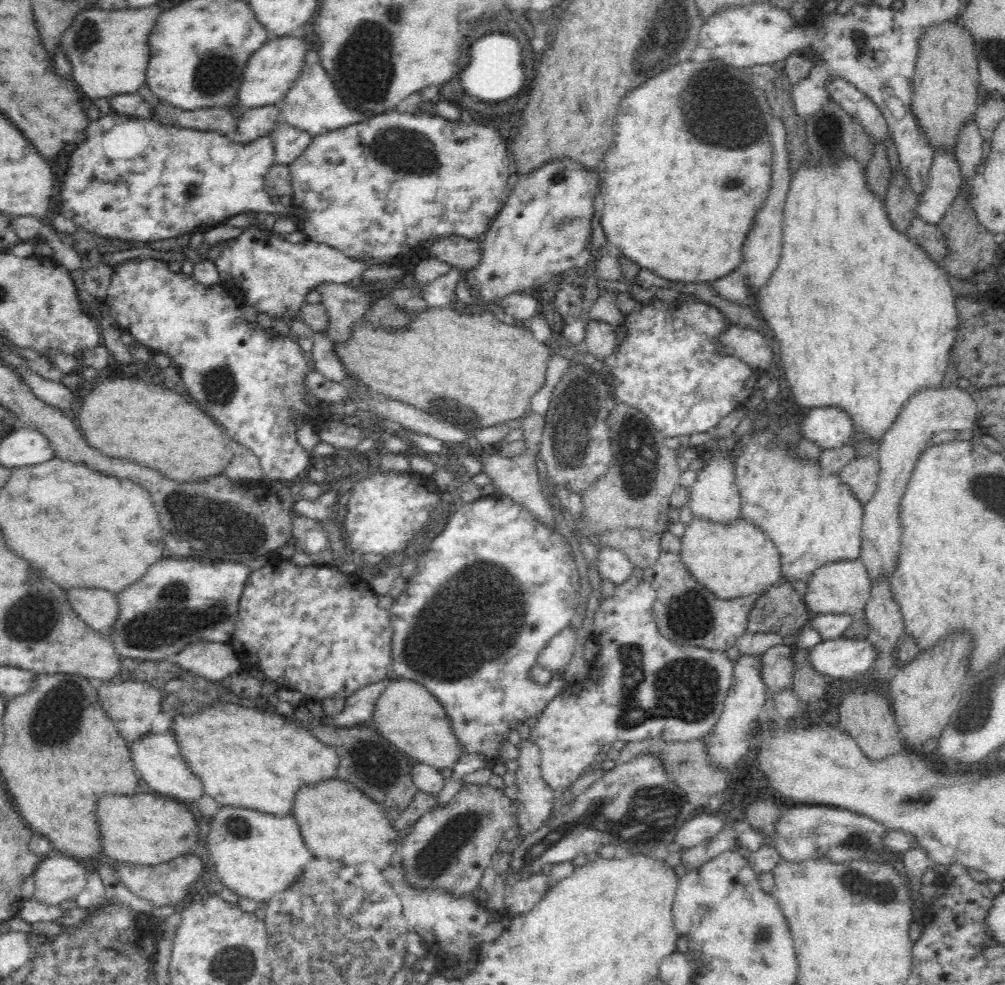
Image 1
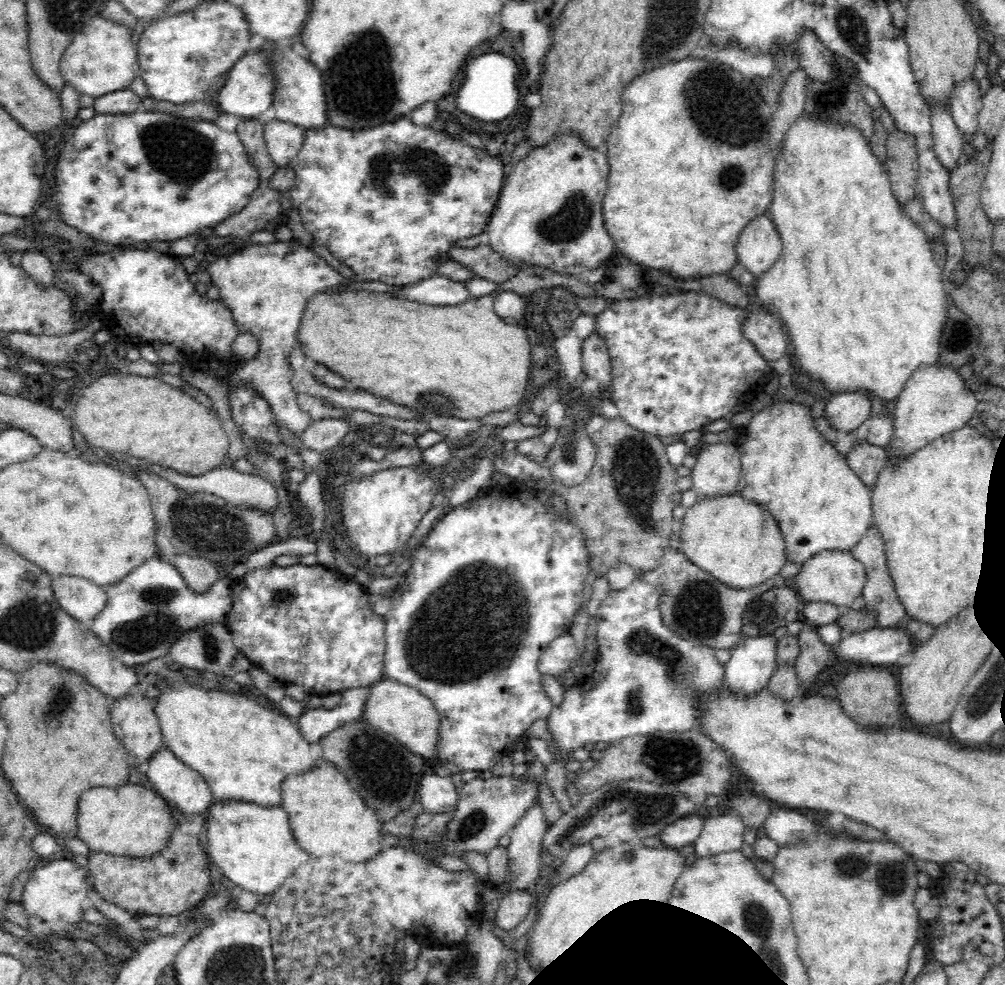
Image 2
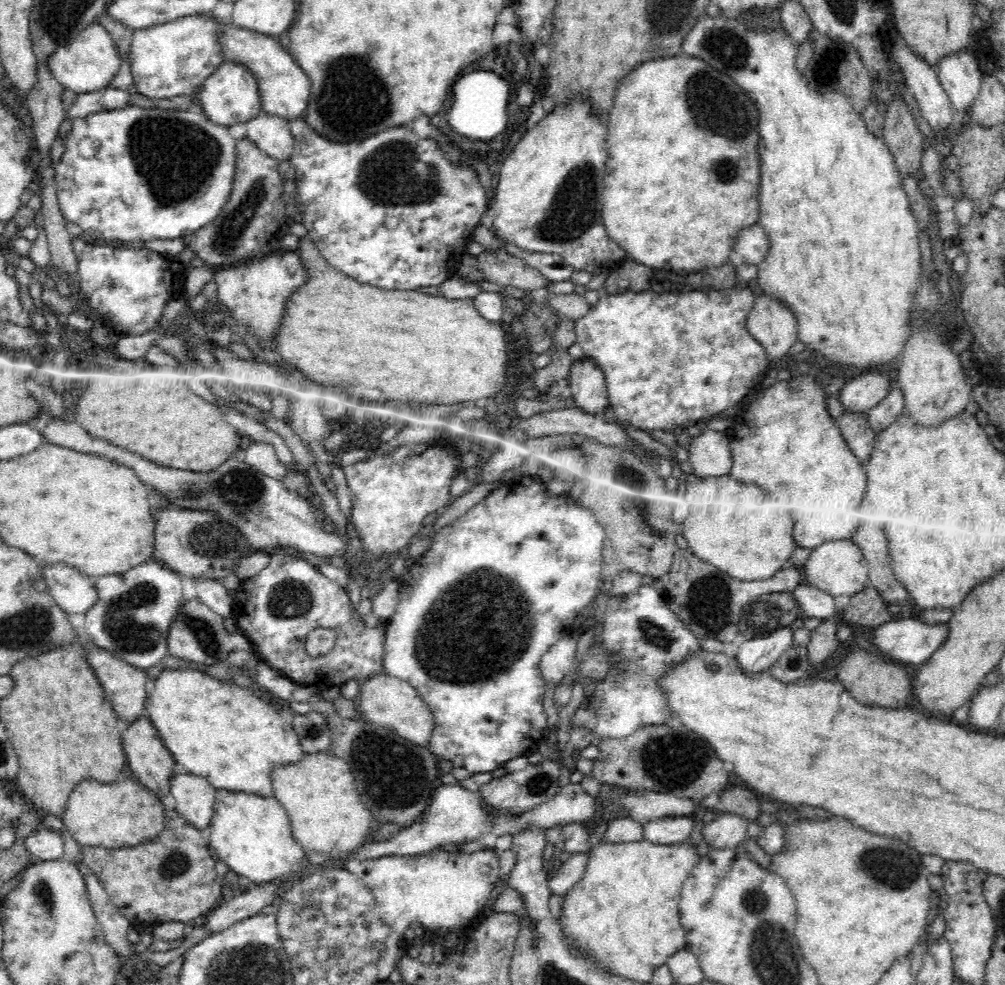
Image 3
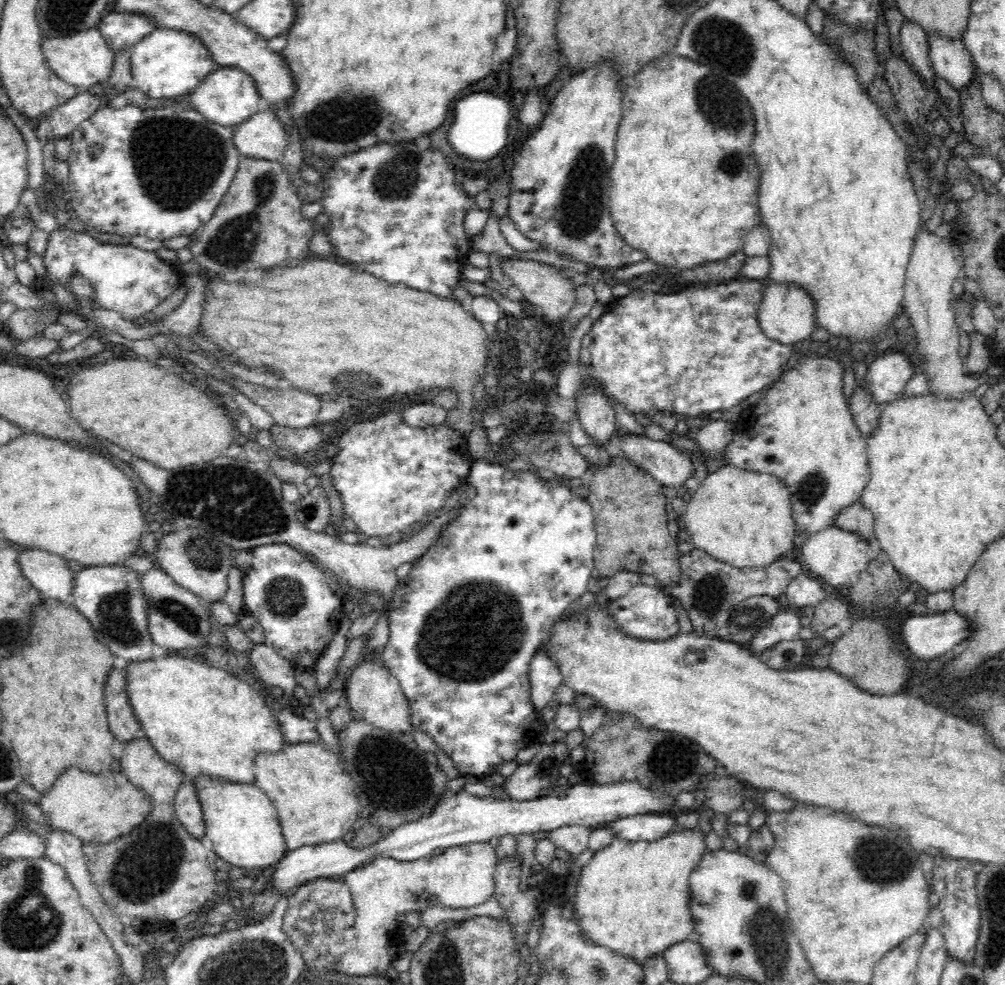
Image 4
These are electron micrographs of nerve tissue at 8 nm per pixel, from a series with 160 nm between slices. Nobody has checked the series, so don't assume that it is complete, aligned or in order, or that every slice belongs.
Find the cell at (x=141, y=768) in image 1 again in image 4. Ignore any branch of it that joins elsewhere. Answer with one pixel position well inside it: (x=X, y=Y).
(x=189, y=812)

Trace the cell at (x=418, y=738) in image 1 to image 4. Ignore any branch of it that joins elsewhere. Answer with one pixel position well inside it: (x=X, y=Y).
(x=375, y=696)

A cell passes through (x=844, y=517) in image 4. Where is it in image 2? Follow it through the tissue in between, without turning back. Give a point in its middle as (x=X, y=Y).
(x=879, y=597)

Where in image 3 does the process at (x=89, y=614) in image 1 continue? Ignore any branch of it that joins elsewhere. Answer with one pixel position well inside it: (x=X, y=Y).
(x=75, y=593)

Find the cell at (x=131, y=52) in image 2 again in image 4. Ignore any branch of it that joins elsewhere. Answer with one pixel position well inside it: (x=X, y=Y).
(x=85, y=60)

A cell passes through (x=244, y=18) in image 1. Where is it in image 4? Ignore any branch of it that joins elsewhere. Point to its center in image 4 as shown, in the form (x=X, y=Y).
(x=168, y=64)

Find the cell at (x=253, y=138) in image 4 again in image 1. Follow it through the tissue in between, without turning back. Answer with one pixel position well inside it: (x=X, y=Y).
(x=289, y=142)

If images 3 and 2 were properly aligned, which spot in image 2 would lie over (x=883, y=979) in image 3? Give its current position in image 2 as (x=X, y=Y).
(x=878, y=978)

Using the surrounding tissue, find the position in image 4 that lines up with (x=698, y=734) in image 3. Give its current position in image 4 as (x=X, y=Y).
(x=693, y=733)

